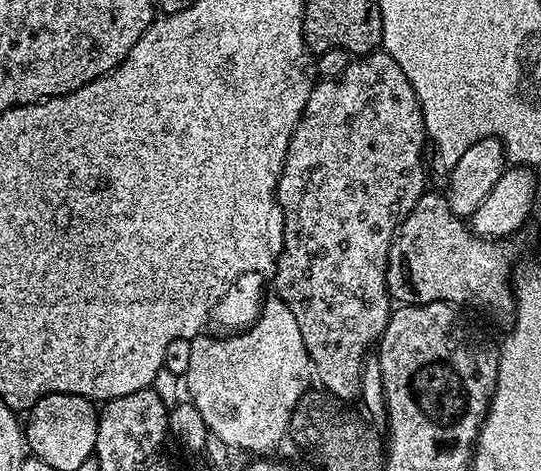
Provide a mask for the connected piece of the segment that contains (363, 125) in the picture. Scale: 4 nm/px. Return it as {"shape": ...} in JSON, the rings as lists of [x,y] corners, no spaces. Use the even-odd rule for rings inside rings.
{"shape":[[[377,48],[369,54],[355,57],[344,68],[338,78],[322,78],[313,83],[308,104],[304,104],[304,112],[292,132],[292,140],[288,144],[288,152],[284,160],[282,174],[278,177],[278,203],[284,216],[284,236],[282,251],[272,267],[274,274],[273,293],[284,304],[292,316],[296,316],[296,324],[300,324],[300,336],[304,340],[304,348],[310,357],[313,373],[320,381],[321,389],[335,398],[343,400],[357,399],[360,395],[360,380],[362,379],[362,364],[371,353],[372,347],[381,339],[384,328],[392,313],[390,289],[386,287],[386,266],[390,263],[390,245],[397,232],[399,224],[412,212],[414,205],[422,194],[427,193],[426,166],[422,163],[422,153],[426,150],[426,115],[420,108],[418,92],[412,88],[410,75],[404,72],[400,64],[385,49]]]}

